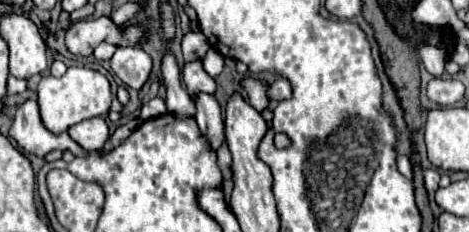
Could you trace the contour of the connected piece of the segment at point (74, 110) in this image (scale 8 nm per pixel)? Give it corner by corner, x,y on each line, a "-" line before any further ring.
68,67
68,71
62,77
44,75
38,83
38,105
42,123
52,133
64,133
70,125
80,123
84,119
106,115
112,103
112,91
108,79
94,69
88,67

